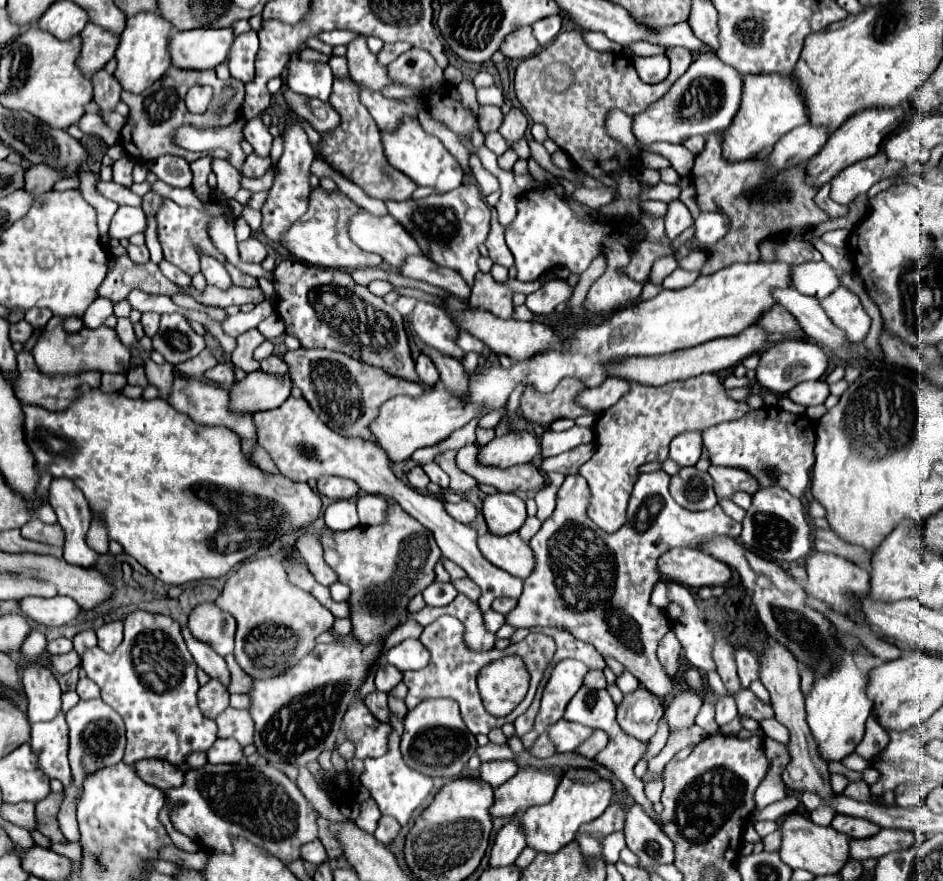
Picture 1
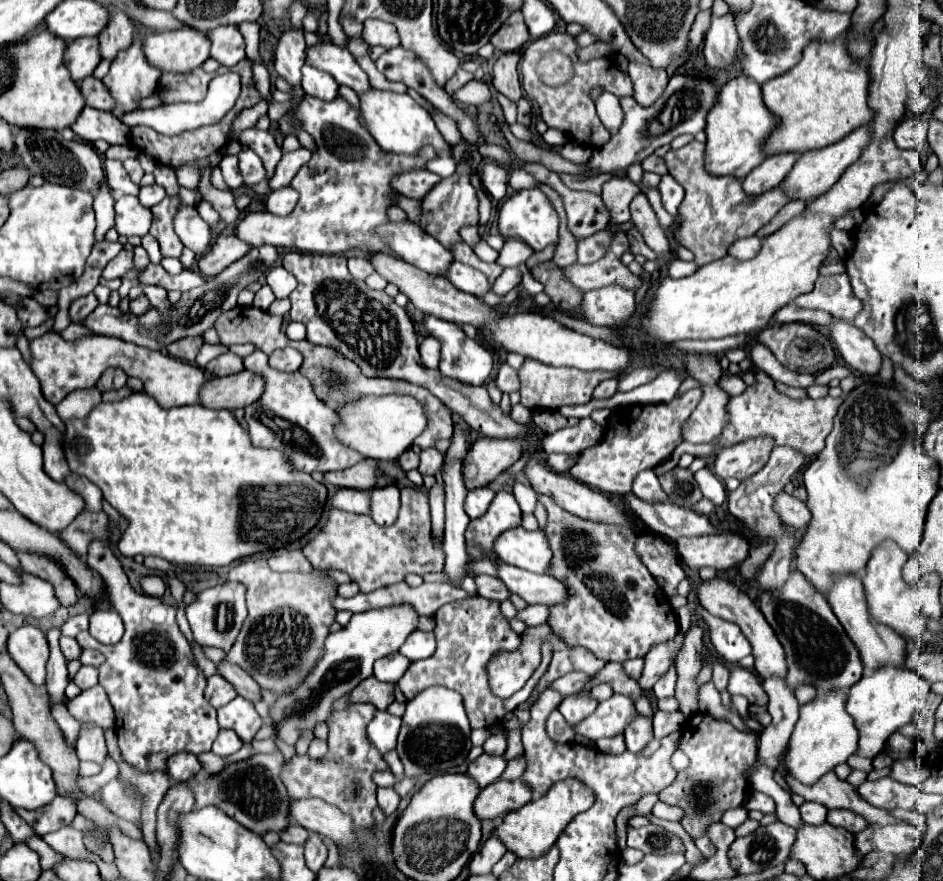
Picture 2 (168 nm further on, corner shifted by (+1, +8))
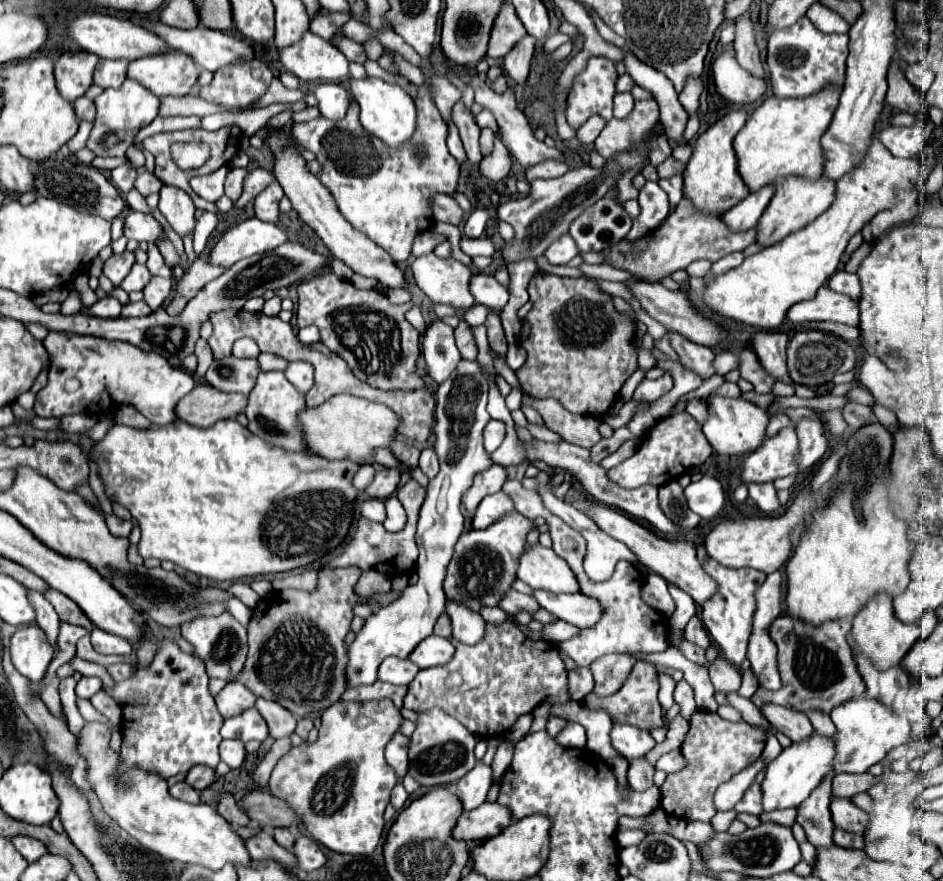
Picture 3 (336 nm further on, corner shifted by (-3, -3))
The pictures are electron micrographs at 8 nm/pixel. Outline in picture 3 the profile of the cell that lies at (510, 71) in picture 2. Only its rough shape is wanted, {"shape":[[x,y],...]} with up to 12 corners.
{"shape":[[528,35],[504,57],[504,73],[514,85],[526,83],[534,39]]}

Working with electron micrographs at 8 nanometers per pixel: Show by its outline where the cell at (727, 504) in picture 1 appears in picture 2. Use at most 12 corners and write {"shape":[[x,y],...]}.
{"shape":[[708,468],[694,474],[704,498],[720,506],[722,484]]}

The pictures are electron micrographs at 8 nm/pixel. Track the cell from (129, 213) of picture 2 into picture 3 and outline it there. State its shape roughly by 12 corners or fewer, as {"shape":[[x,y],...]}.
{"shape":[[126,213],[124,235],[154,243],[162,225],[152,215]]}

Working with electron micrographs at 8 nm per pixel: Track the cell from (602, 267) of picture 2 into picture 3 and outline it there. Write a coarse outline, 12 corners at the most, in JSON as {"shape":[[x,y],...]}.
{"shape":[[626,283],[666,331],[708,345],[722,329],[660,283]]}

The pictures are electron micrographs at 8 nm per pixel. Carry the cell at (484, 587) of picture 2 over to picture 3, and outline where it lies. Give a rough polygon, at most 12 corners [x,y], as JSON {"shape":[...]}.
{"shape":[[510,589],[500,599],[500,609],[514,613],[538,609],[530,595]]}

